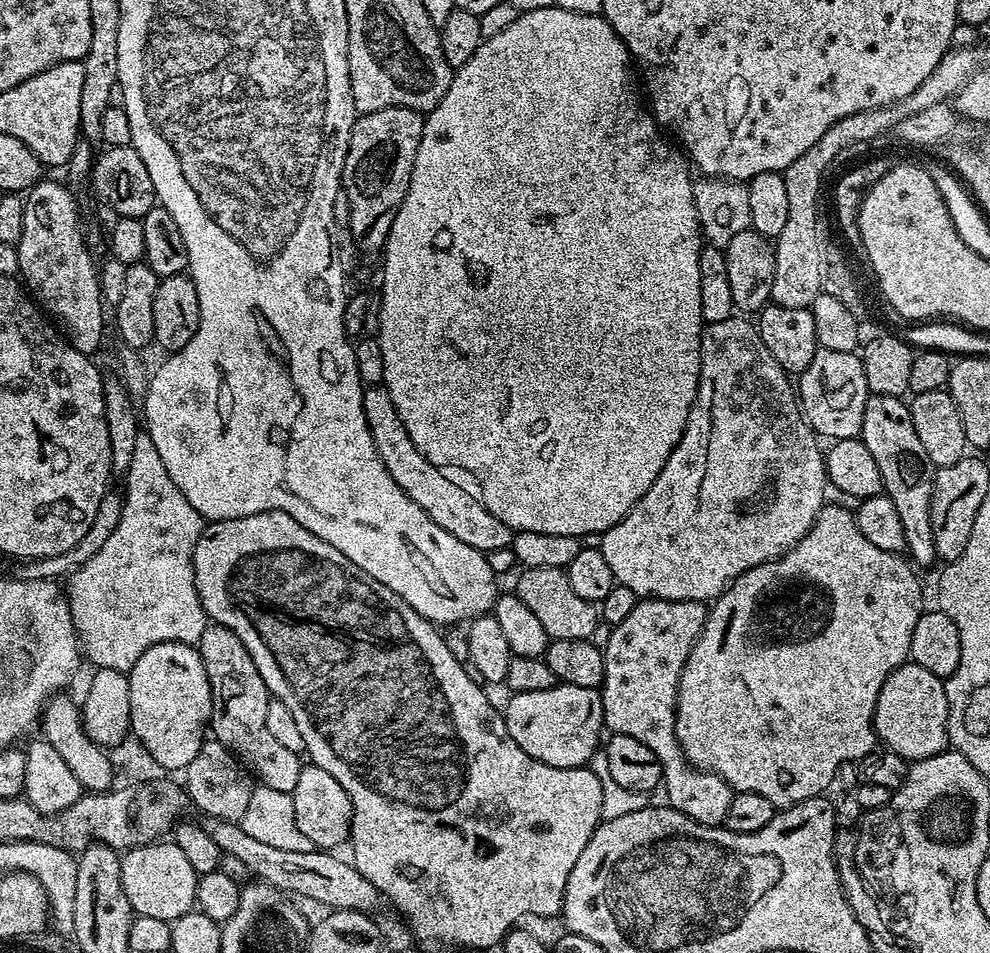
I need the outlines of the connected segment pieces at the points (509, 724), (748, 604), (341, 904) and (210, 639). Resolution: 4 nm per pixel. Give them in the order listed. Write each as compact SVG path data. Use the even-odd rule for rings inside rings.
M558 682L550 690L514 692L507 698L508 705L502 708L504 725L530 758L555 768L583 768L601 747L604 711L597 689Z
M825 503L811 530L792 549L777 560L746 570L721 596L711 601L704 628L692 643L676 687L676 737L689 763L701 771L721 776L733 793L762 794L762 798L770 798L770 802L780 810L827 793L827 788L833 787L840 766L859 762L877 751L876 730L872 726L874 706L886 678L890 678L892 671L909 659L910 638L922 611L920 580L916 575L917 569L903 555L878 550L878 546L866 542L862 530L858 530L855 515L849 509L847 512L840 504Z
M204 816L202 826L206 834L210 834L214 842L218 842L223 855L238 858L257 881L274 886L280 892L291 894L293 897L305 896L316 904L325 904L325 909L328 910L345 908L372 914L375 913L375 908L382 904L382 897L374 882L366 882L366 878L362 878L355 864L347 859L339 860L331 851L281 850L279 846L270 846L259 838L246 834L246 830L242 830L240 823L235 820Z
M209 623L202 630L198 645L202 666L206 666L206 678L212 691L212 719L210 732L222 747L227 748L263 787L270 790L282 790L291 794L298 786L298 774L302 767L301 757L286 750L270 734L266 726L266 706L270 699L266 682L254 666L254 658L246 654L242 638L226 626Z

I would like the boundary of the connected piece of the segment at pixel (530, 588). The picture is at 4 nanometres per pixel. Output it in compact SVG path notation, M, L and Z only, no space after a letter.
M534 566L524 568L521 576L516 580L514 595L522 598L533 614L542 622L542 630L552 640L574 638L575 640L590 640L597 624L601 623L597 605L591 604L586 598L581 598L572 587L567 571L550 566Z

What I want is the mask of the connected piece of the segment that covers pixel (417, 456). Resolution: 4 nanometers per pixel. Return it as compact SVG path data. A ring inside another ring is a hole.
M383 386L365 387L362 410L366 414L366 426L370 426L370 438L378 450L378 458L382 458L390 478L394 478L394 482L398 482L400 489L411 500L418 502L418 506L422 506L422 510L426 510L428 517L434 522L438 522L438 526L442 526L442 530L446 530L446 534L454 534L454 538L458 538L458 542L466 542L466 546L474 546L474 550L483 553L490 550L502 550L511 545L514 529L503 524L498 518L494 518L494 514L490 514L490 510L486 510L486 506L479 496L466 494L466 490L463 489L459 479L454 478L454 480L451 480L448 477L451 475L445 474L439 468L435 468L421 454L418 446L414 446L414 442L410 442L410 434L406 434L406 426L402 426L402 418L398 418L398 410L394 410L394 402L390 402L390 394Z

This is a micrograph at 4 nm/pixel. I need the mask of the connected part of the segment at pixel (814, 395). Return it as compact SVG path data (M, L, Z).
M817 347L814 362L810 362L810 366L806 366L806 370L798 376L798 399L804 419L817 437L829 436L832 442L859 437L869 395L866 374L856 352Z

